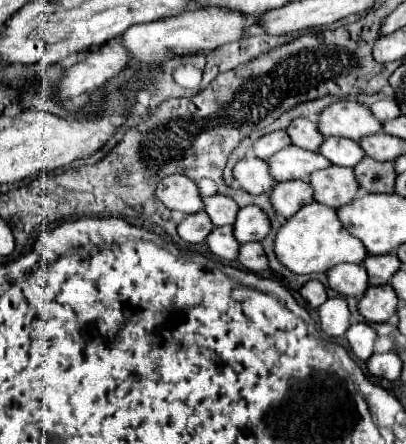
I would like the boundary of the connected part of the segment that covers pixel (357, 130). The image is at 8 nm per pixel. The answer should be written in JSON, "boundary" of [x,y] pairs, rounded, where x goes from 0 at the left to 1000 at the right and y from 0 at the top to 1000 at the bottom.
{"boundary":[[[837,223],[808,236],[788,259],[783,286],[798,309],[852,309],[872,318],[941,295],[941,277],[921,255],[901,236],[862,223]]]}

